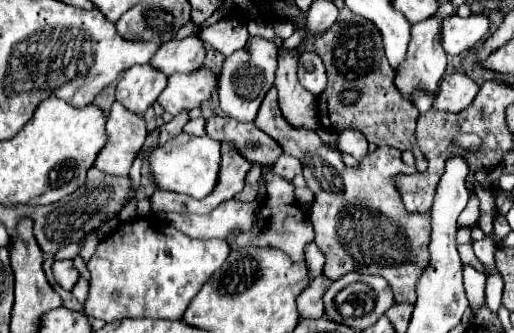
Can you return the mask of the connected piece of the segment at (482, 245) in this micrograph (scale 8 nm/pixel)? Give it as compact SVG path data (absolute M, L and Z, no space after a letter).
M483 237L483 239L479 239L479 241L473 241L473 251L475 251L477 259L487 267L485 275L489 275L491 269L495 267L495 259L493 259L493 255L495 255L495 245L493 245L493 241L491 241L489 237Z

